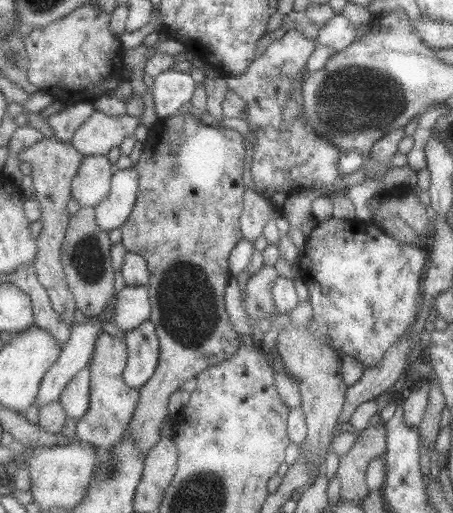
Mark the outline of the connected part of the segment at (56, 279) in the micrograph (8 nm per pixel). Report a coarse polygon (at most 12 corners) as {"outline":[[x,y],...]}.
{"outline":[[43,139],[23,150],[44,224],[38,278],[63,322],[77,298],[63,247],[73,181],[86,159],[71,142]]}

